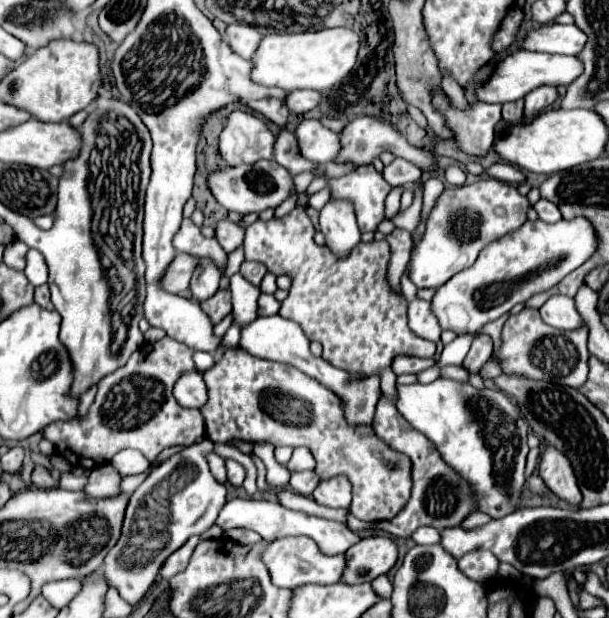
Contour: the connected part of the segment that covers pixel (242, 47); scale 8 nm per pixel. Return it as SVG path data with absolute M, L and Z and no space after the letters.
M230 24L228 26L230 48L246 60L254 56L260 40L262 40L262 34L256 30L256 26L250 26L250 24Z

